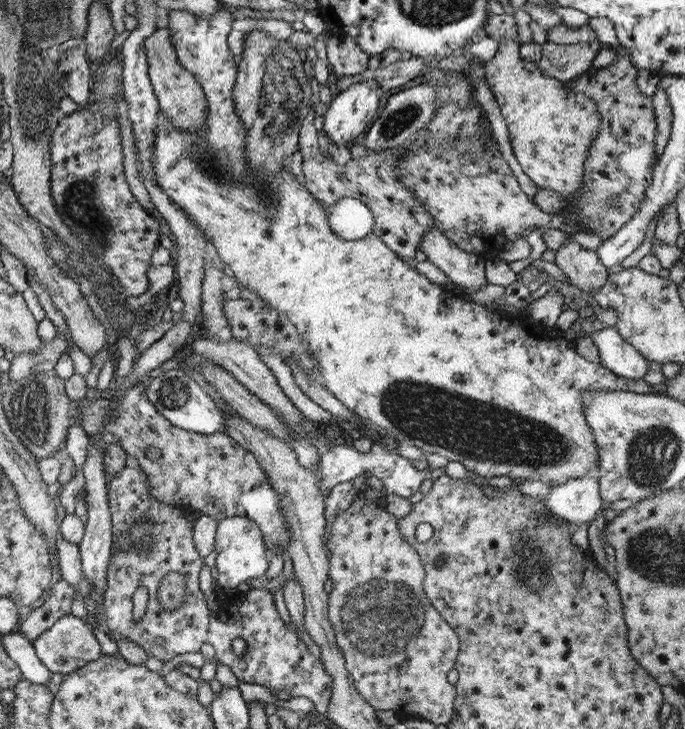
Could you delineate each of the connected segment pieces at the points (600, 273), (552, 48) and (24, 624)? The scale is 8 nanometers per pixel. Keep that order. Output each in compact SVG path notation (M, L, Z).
M571 238L554 252L554 263L571 286L591 296L608 277L607 268L599 262L596 252L583 248Z
M597 40L567 45L546 41L541 45L537 67L545 77L568 82L592 66L593 57L599 48L603 47Z
M59 579L52 585L44 603L33 608L23 620L20 620L18 633L32 643L37 636L46 632L55 620L70 614L69 606L74 594L73 587Z

